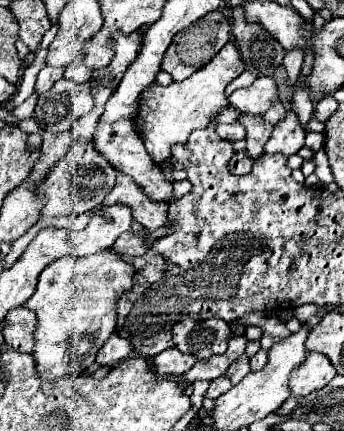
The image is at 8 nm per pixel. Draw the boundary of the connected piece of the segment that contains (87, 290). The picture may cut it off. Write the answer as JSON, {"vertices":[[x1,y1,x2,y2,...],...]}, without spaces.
{"vertices":[[112,248,86,256,86,258,64,256,64,258,54,260,50,266,42,270,36,292,26,302,26,308,34,310,38,316,34,358,36,358,36,366,42,378,54,380,62,376,78,376,84,372,86,366,94,362,98,350,104,346,110,334,116,332,116,320,118,320,116,302,124,292,132,288,132,276,134,276,134,266,130,262,124,262]]}

